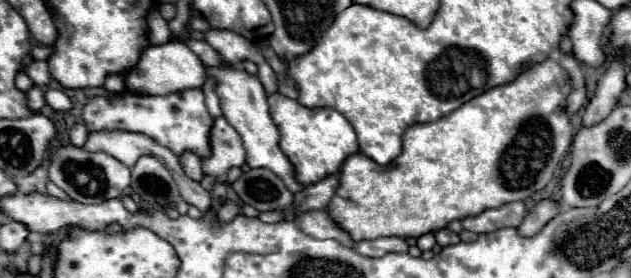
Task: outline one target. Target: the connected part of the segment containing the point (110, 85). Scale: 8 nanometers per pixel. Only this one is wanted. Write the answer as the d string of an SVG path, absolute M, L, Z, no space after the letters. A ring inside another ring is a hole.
M111 74L107 80L105 80L105 88L109 92L123 92L125 90L125 74Z

